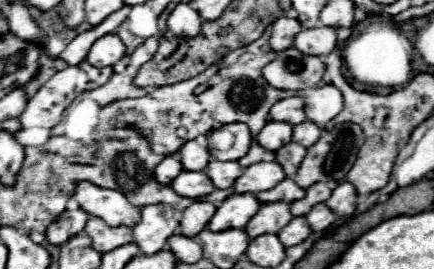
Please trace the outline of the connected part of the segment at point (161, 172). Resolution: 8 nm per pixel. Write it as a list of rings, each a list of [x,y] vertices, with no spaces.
[[[168,155],[162,159],[162,163],[156,167],[156,179],[164,185],[172,183],[172,179],[176,175],[180,175],[182,171],[182,163],[180,163],[180,157],[178,155]]]

